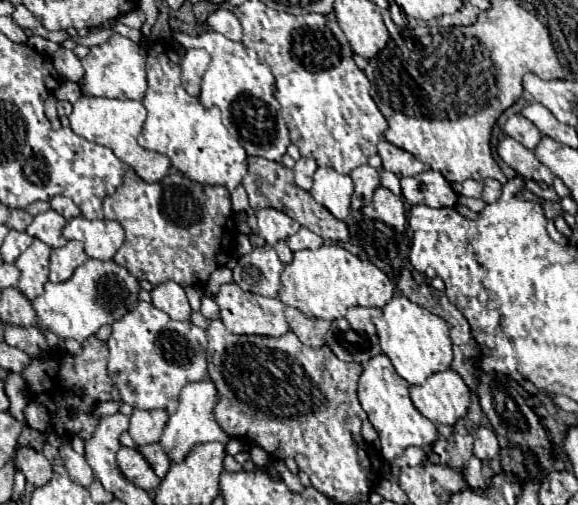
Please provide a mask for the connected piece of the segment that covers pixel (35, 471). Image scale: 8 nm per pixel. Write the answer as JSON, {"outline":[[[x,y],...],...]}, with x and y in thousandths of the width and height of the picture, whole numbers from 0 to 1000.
{"outline":[[[35,887],[28,895],[28,923],[42,935],[45,950],[59,962],[76,962],[90,947],[87,915],[55,887]]]}

